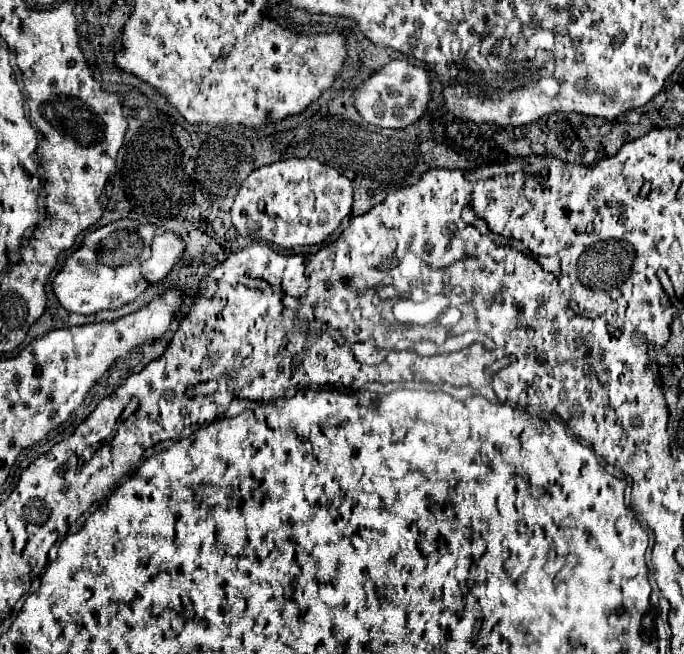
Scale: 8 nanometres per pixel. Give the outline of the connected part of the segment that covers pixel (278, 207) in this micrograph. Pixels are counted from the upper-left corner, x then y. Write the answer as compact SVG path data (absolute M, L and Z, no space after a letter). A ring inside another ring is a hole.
M290 158L254 168L242 182L230 214L238 234L280 248L294 248L322 244L340 226L342 218L350 214L350 210L352 184L346 176L316 158Z

